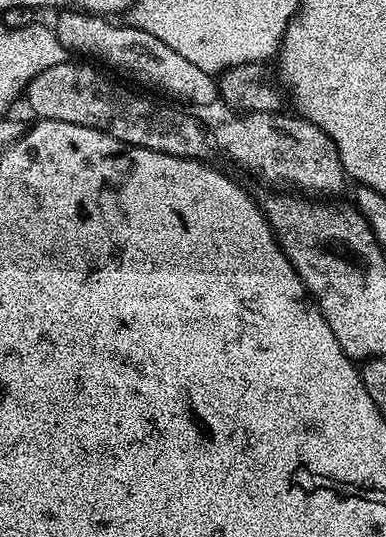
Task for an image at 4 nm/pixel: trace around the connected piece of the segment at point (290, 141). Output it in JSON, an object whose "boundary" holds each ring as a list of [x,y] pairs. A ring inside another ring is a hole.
{"boundary":[[[259,111],[259,112],[249,112],[242,113],[240,116],[236,116],[237,118],[233,118],[231,120],[227,120],[221,123],[215,130],[212,131],[211,138],[215,147],[216,146],[224,152],[225,155],[229,156],[233,161],[241,164],[243,167],[249,170],[257,171],[258,176],[265,180],[269,184],[291,184],[292,189],[301,191],[305,194],[310,194],[313,196],[318,196],[317,194],[323,192],[325,194],[335,194],[337,193],[343,186],[344,182],[347,182],[347,175],[343,168],[340,166],[340,156],[339,152],[336,150],[336,146],[334,142],[328,135],[325,134],[324,131],[320,130],[319,127],[313,126],[312,123],[309,123],[303,117],[300,117],[295,114],[290,114],[291,116],[285,115],[285,112],[267,112],[267,111]]]}

